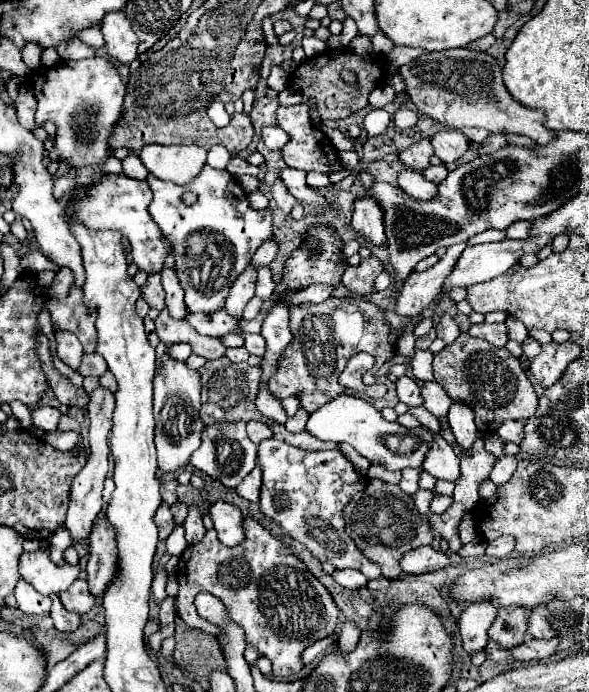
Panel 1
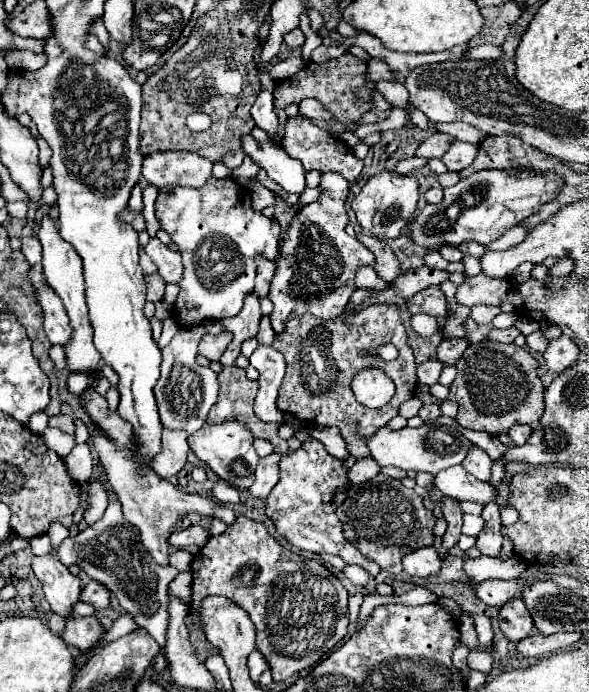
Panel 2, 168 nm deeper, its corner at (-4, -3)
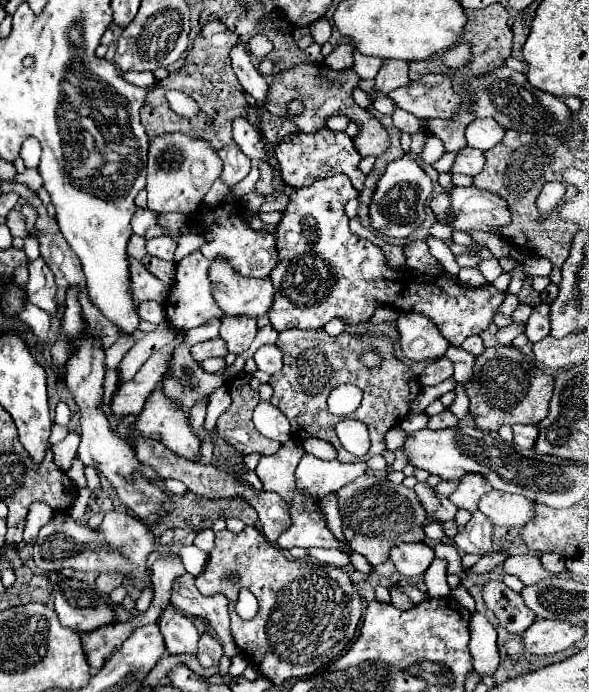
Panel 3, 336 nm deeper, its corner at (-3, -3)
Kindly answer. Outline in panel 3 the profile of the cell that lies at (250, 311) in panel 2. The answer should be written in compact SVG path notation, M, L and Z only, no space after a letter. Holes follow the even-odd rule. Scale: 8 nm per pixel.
M223 317L221 339L225 339L229 353L241 355L243 351L247 351L255 333L257 333L255 317Z

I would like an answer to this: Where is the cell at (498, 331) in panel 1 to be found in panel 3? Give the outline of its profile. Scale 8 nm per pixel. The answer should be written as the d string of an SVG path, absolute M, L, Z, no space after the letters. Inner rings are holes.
M511 323L509 327L503 327L497 331L497 341L499 341L499 345L511 345L511 341L521 333L525 333L525 325Z

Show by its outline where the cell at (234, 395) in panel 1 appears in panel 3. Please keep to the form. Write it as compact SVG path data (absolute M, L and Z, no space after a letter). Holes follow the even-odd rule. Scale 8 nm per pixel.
M241 373L237 377L233 377L229 383L227 383L227 391L233 399L233 403L229 405L229 409L217 419L217 435L223 437L229 445L233 445L235 449L239 449L241 453L261 453L261 455L273 455L281 443L279 441L271 441L267 437L263 437L255 427L253 427L253 421L251 421L251 413L255 409L255 405L259 403L259 381L249 375L249 373Z

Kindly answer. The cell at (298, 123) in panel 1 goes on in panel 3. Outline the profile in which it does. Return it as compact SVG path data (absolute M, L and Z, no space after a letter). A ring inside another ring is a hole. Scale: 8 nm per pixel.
M321 129L321 131L315 131L315 133L299 133L299 131L295 131L295 133L287 135L275 147L275 155L277 155L277 161L279 161L281 177L291 187L297 187L297 189L309 187L317 179L331 177L335 173L345 173L351 179L351 183L353 183L353 187L357 191L363 189L365 175L359 169L361 155L357 153L357 149L353 145L353 139L347 137L345 133L335 133L331 129Z

